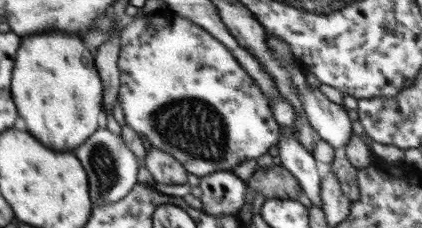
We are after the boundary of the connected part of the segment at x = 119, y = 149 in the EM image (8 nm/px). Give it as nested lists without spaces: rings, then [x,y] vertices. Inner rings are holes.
[[[103,125],[75,148],[77,159],[83,163],[89,179],[89,193],[93,205],[109,205],[123,199],[137,185],[137,172],[141,162],[127,148],[123,138]]]

